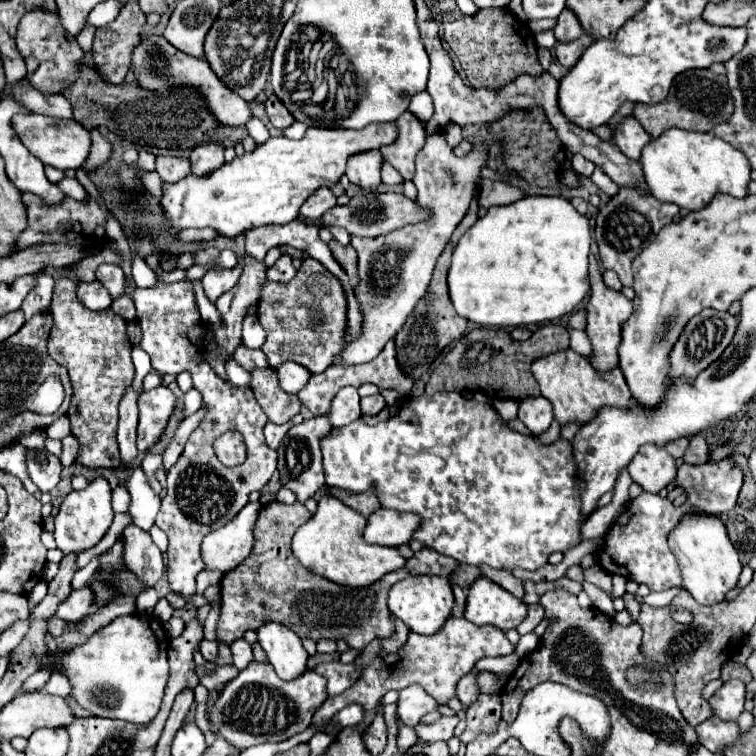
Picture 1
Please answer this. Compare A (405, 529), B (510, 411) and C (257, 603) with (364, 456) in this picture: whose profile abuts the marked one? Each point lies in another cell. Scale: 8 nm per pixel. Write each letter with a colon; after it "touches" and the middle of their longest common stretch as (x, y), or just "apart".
A: touches (407, 511)
B: touches (497, 413)
C: touches (441, 553)

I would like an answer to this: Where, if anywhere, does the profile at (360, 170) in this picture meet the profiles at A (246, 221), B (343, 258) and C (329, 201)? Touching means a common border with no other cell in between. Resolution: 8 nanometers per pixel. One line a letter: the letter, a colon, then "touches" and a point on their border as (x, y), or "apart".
A: touches (358, 154)
B: apart
C: apart

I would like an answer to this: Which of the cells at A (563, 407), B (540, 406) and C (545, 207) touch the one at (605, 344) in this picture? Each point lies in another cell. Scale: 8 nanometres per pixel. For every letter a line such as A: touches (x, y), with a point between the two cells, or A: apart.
A: touches (600, 371)
B: apart
C: touches (588, 272)

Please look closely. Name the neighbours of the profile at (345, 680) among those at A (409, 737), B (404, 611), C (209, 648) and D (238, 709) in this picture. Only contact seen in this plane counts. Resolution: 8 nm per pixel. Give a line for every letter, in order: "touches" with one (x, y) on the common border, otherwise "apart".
A: apart
B: apart
C: apart
D: touches (325, 680)

